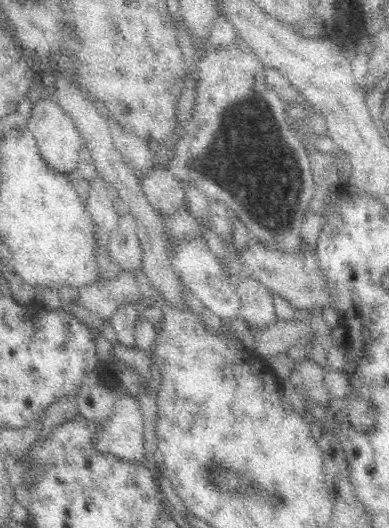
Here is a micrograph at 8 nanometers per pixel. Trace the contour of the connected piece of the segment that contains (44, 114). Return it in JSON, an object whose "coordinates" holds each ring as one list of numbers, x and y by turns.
{"coordinates":[[41,98,37,105,33,105,32,113,28,120,29,124,27,125,31,130,30,133,35,138,38,152,47,167,59,172,59,174,70,175,75,171,83,142,77,127,73,124,73,120,51,98]]}

